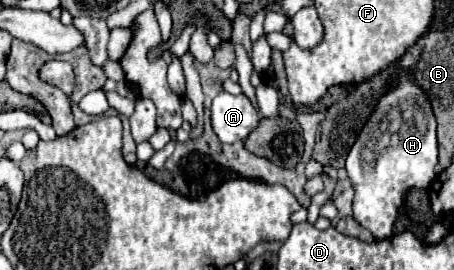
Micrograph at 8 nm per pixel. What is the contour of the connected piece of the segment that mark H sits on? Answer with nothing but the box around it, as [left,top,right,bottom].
[346,46,438,240]

